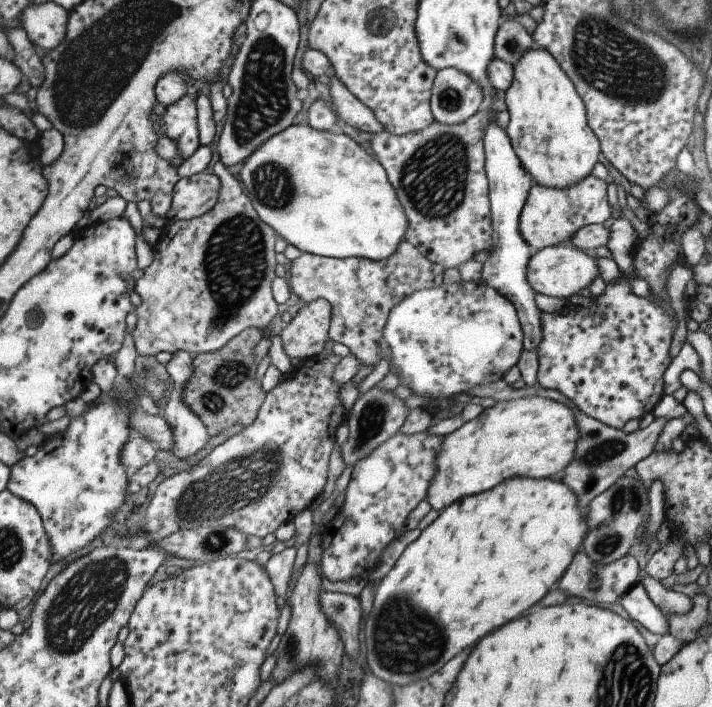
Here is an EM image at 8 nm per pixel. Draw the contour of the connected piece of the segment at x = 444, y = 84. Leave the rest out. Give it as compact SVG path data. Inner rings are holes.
M439 69L430 90L432 118L446 125L459 124L481 108L483 96L480 86L465 71Z

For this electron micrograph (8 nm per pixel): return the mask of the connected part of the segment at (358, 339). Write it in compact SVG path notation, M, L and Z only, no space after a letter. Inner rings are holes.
M401 239L395 250L380 261L301 253L288 265L286 281L291 294L306 303L315 299L326 300L330 304L328 338L347 346L350 354L363 365L375 366L383 358L390 360L390 348L383 331L391 308L412 292L442 284L442 266L427 260L405 239Z

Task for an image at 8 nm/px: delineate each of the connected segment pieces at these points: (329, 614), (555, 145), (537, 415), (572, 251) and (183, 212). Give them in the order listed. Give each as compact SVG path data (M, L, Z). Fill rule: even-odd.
M320 591L320 605L326 617L340 634L344 654L351 659L357 658L359 652L359 600L352 595Z
M529 47L512 62L512 79L504 90L504 100L509 115L504 130L509 137L511 148L521 161L521 166L530 174L533 183L546 187L565 188L591 173L599 158L600 148L586 121L586 112L581 97L577 94L572 80L561 70L548 50Z
M526 396L508 401L497 401L495 404L493 404L493 406L484 408L477 417L465 422L465 424L463 424L459 429L444 436L440 454L437 455L436 458L436 474L433 475L433 478L429 483L425 499L430 504L431 509L442 511L447 504L451 504L451 502L454 500L459 500L459 498L463 498L463 496L474 495L489 490L505 479L510 479L513 477L542 479L547 476L553 476L553 474L557 474L559 470L563 470L572 462L573 455L576 452L576 444L579 440L579 435L580 430L575 423L573 411L571 411L571 409L569 409L565 404L558 402L557 400L542 398L539 396Z
M557 243L533 251L525 267L528 285L534 293L555 296L555 298L566 298L578 293L591 283L595 275L599 274L590 254L566 243Z
M205 172L182 177L172 188L172 201L166 215L172 221L192 219L213 208L220 189L220 178Z

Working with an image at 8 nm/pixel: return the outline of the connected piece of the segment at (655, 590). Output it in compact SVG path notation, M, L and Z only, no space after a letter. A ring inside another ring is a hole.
M645 578L641 580L641 584L649 600L662 612L667 624L670 615L682 615L691 608L691 598L663 588L657 579Z

